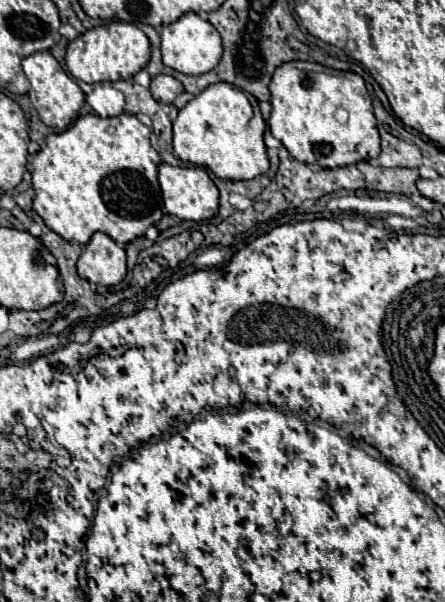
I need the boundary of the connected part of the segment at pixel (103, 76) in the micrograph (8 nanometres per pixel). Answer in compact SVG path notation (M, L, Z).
M110 22L106 26L92 28L72 40L66 48L66 66L74 78L94 84L94 82L116 82L128 80L138 74L150 60L150 42L148 36L128 24L128 22Z

